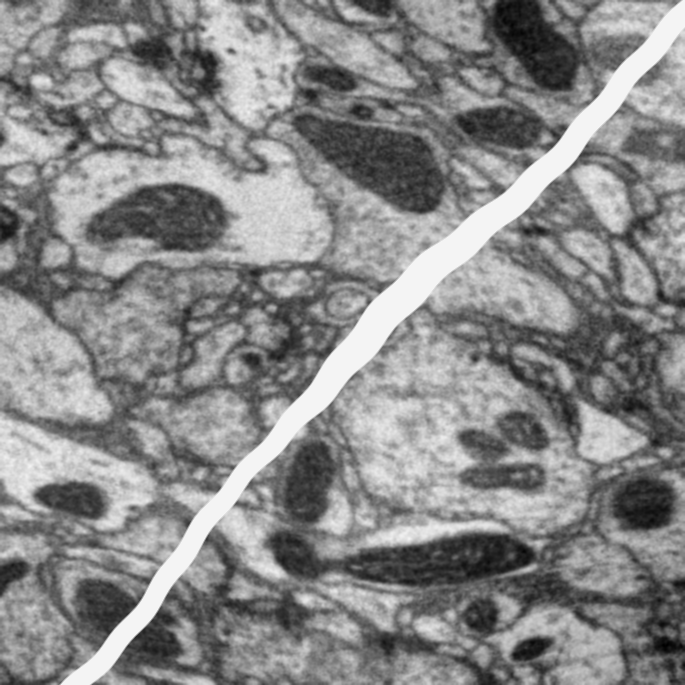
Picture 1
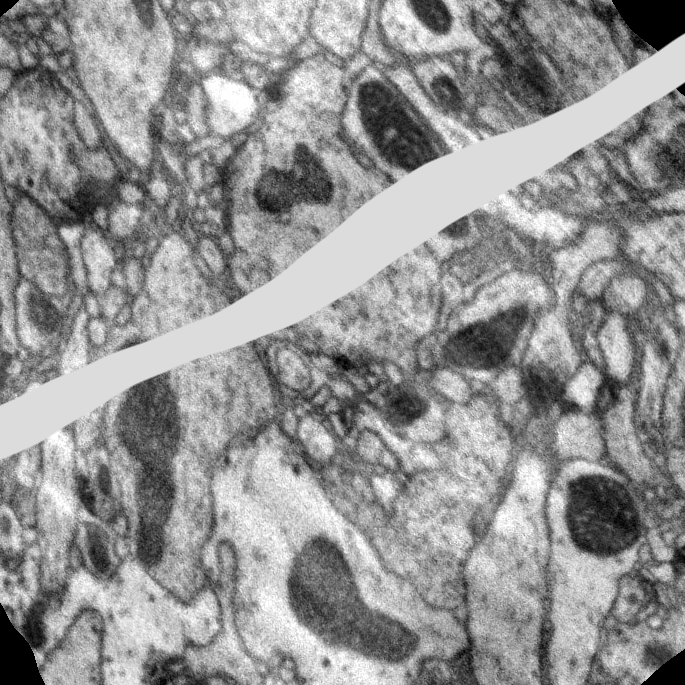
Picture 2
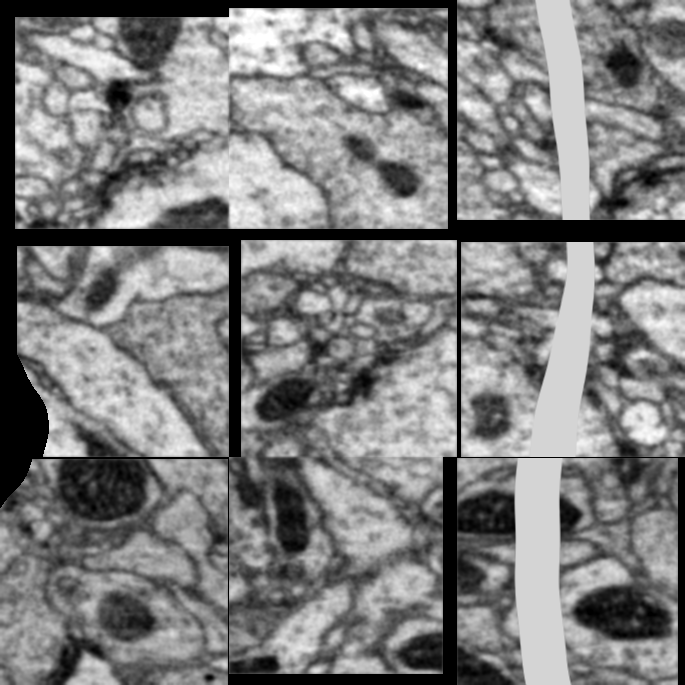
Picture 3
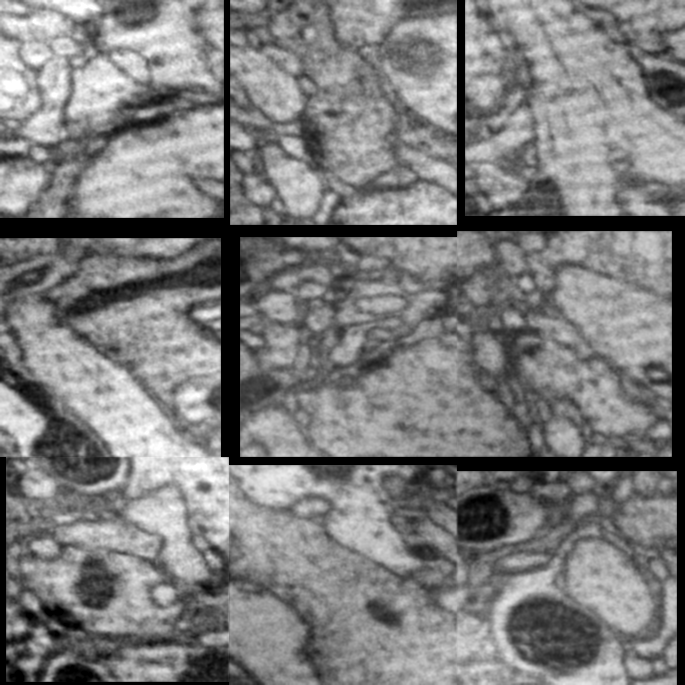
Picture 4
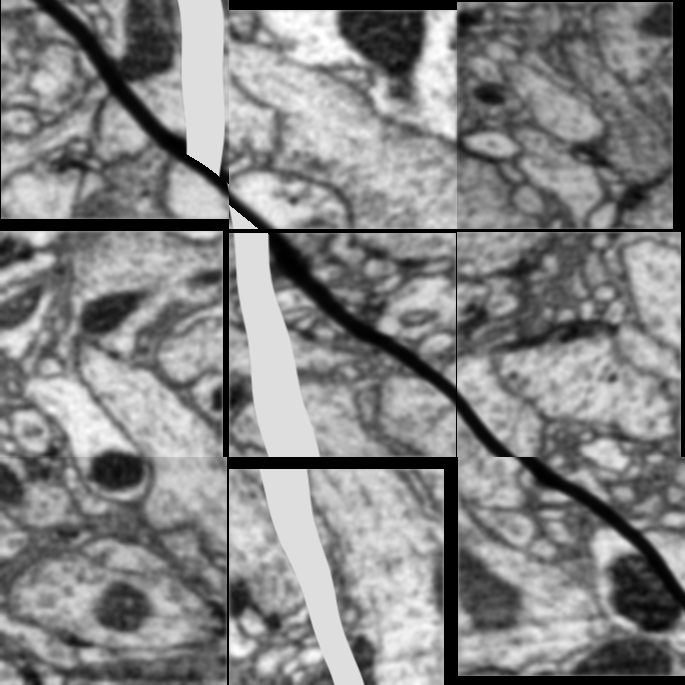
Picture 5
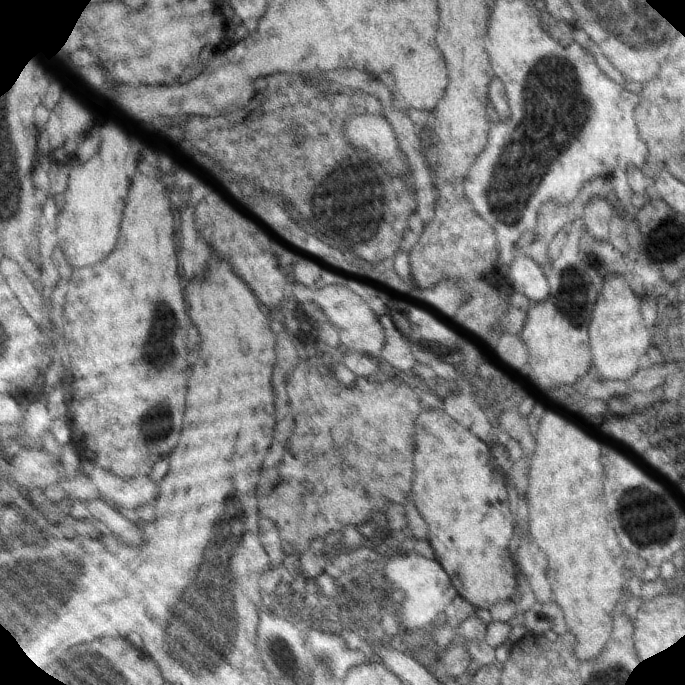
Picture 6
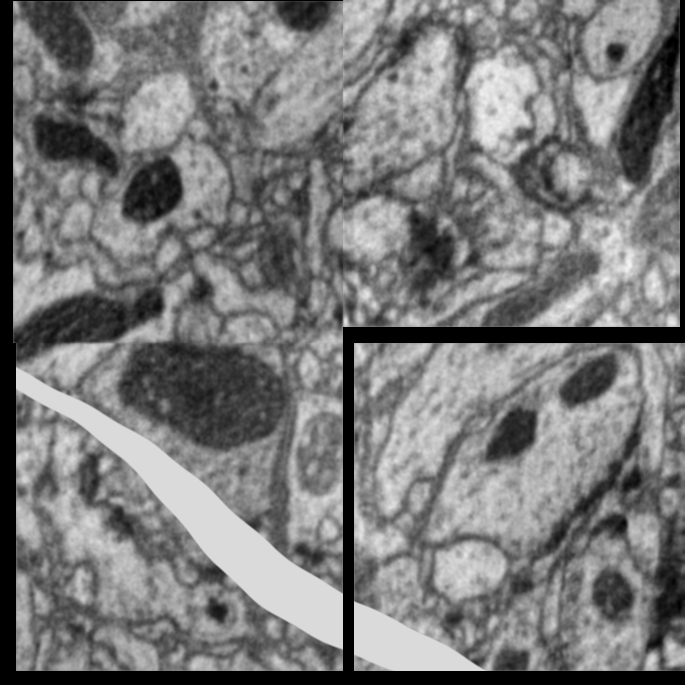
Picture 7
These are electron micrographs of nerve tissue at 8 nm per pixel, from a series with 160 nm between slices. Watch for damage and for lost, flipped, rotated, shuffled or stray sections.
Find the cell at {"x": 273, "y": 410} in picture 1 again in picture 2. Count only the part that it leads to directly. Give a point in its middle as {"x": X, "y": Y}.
{"x": 453, "y": 386}

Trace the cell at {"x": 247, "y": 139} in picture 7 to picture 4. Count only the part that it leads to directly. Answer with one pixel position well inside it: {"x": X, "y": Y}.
{"x": 662, "y": 343}

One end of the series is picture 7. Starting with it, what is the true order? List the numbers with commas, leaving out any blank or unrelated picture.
7, 6, 5, 4, 3, 2, 1

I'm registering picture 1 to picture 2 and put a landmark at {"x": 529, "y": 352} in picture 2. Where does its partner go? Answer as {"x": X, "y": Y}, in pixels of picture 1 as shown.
{"x": 276, "y": 546}

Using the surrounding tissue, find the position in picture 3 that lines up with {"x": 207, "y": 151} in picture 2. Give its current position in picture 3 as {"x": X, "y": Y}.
{"x": 614, "y": 361}

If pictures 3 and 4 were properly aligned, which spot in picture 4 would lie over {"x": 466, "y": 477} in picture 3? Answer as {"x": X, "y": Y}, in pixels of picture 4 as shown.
{"x": 682, "y": 1}

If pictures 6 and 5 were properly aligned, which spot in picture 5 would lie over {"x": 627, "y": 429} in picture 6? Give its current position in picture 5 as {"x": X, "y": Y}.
{"x": 663, "y": 176}

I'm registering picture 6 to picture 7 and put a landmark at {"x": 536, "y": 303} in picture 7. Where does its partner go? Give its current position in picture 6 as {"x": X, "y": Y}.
{"x": 228, "y": 473}

